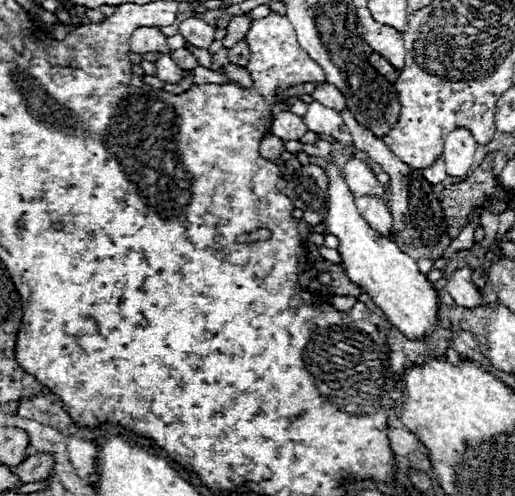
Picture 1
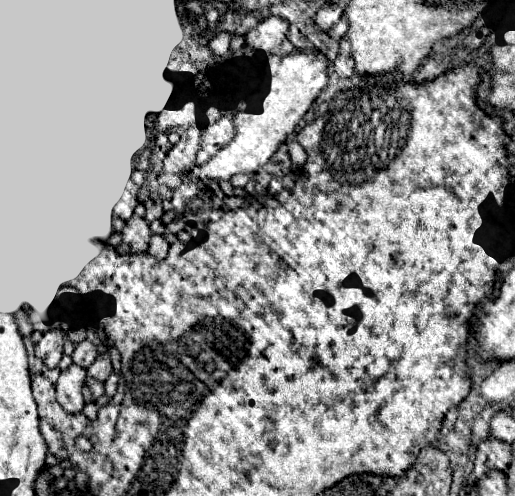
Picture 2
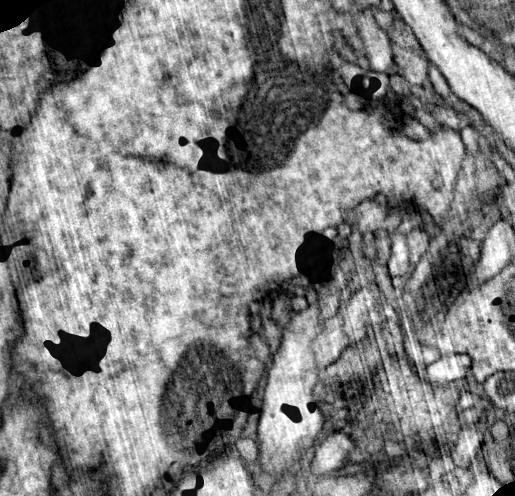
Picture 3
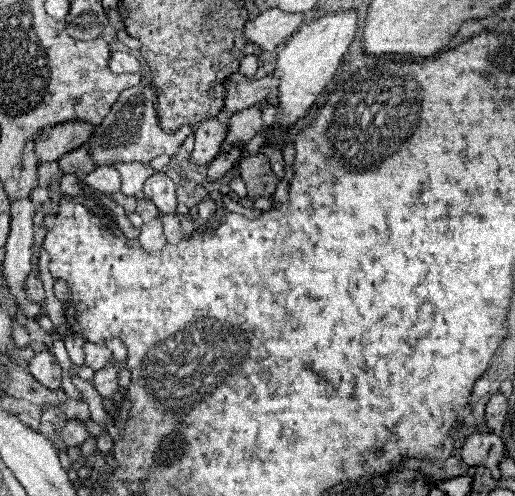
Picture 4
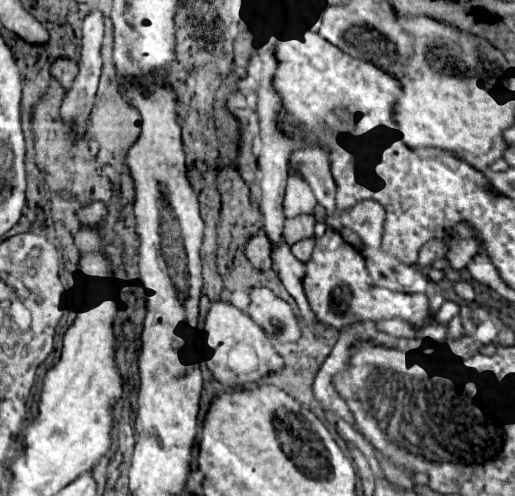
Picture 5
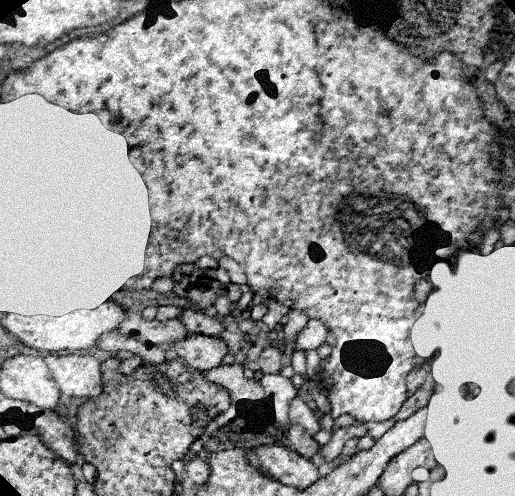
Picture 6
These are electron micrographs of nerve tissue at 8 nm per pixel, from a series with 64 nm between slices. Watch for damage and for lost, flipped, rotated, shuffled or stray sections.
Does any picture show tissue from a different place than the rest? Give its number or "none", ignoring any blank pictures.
5

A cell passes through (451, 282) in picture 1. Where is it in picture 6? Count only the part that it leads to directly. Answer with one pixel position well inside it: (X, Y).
(78, 374)

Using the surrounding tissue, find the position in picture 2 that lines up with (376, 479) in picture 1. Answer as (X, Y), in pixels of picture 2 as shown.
(466, 94)

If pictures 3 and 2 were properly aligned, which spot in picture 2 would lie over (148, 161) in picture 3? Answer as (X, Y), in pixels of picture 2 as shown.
(325, 370)

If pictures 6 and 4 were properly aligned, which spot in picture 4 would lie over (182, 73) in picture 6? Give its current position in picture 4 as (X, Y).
(441, 300)

